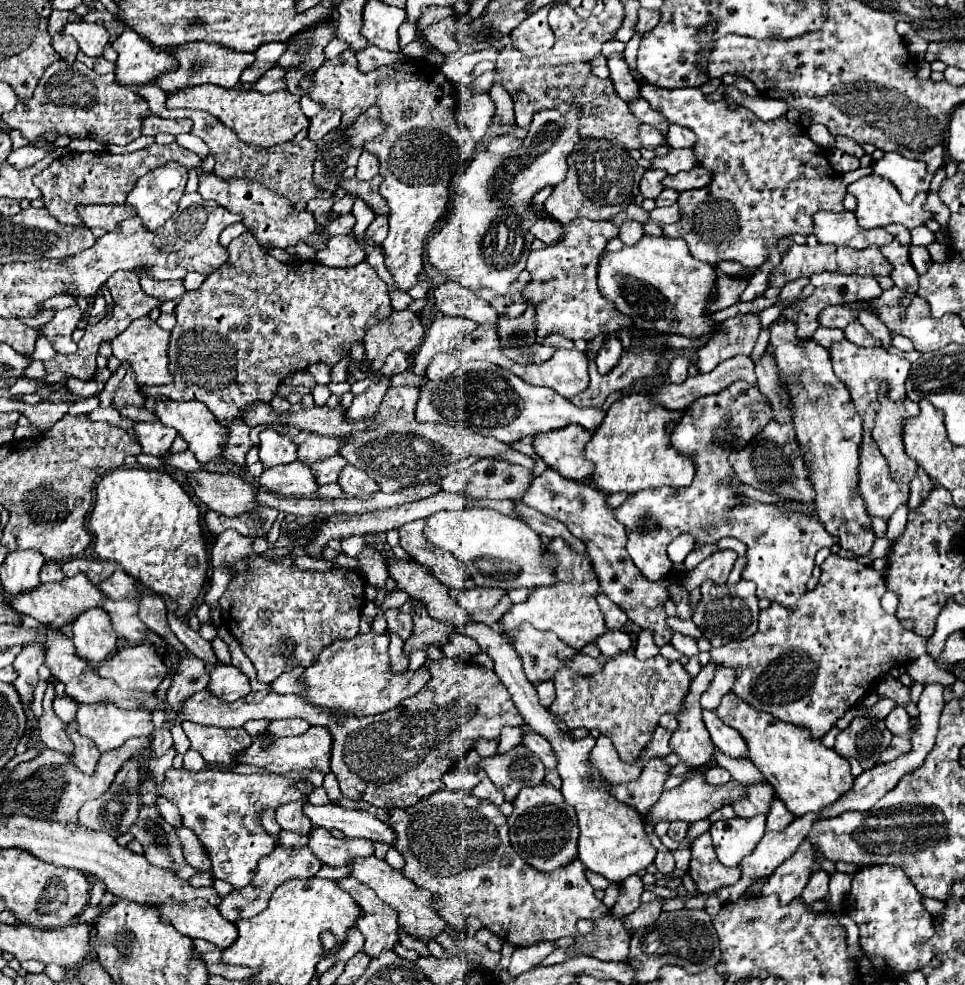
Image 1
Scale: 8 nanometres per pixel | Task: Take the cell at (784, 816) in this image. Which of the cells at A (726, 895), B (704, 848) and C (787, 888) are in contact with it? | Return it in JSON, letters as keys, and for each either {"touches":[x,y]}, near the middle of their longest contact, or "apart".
{"A":{"touches":[782,829]},"B":"apart","C":"apart"}

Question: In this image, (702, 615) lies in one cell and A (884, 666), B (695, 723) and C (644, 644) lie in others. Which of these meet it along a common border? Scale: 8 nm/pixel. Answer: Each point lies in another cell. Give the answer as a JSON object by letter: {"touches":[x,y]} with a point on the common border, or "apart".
{"A":{"touches":[752,633]},"B":"apart","C":"apart"}

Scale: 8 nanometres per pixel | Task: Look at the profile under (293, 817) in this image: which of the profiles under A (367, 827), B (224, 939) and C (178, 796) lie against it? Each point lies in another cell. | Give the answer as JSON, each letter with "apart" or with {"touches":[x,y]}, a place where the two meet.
{"A":{"touches":[305,815]},"B":"apart","C":{"touches":[294,800]}}

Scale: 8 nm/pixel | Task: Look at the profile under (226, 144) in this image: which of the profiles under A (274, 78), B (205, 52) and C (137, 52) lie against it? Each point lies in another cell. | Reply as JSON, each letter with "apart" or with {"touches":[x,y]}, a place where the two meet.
{"A":"apart","B":{"touches":[161,88]},"C":{"touches":[146,83]}}

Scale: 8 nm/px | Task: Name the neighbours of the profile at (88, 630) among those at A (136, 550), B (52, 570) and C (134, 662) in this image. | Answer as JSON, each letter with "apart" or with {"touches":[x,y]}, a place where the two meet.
{"A":"apart","B":"apart","C":{"touches":[107,656]}}

